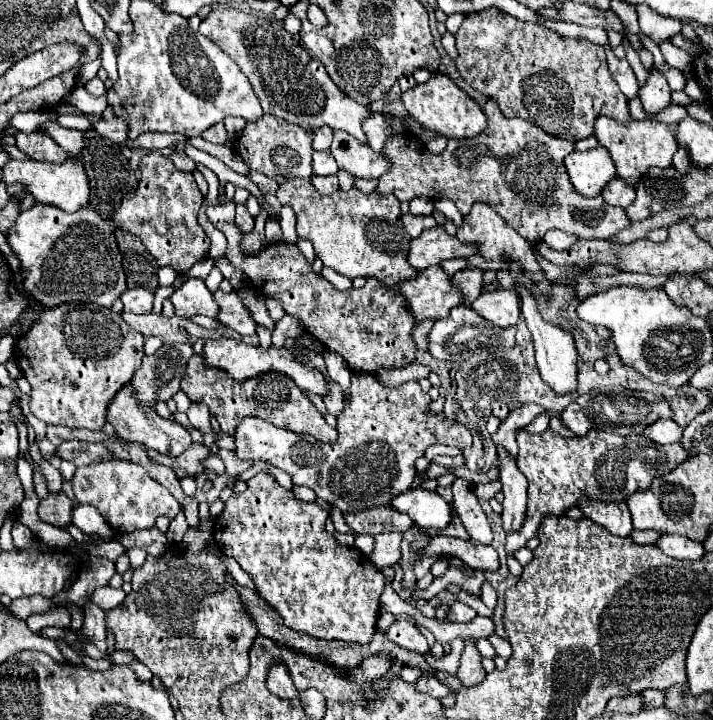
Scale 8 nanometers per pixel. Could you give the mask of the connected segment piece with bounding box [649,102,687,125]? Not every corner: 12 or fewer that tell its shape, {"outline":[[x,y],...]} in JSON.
{"outline":[[673,104],[649,118],[668,125],[679,124],[687,110],[685,106]]}

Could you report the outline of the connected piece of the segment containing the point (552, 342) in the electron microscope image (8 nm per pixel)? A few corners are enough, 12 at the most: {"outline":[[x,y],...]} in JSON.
{"outline":[[517,286],[537,368],[555,394],[577,390],[573,332],[547,322]]}

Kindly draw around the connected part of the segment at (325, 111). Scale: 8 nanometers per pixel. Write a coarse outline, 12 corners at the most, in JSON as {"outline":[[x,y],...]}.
{"outline":[[215,8],[199,34],[263,112],[365,140],[345,96],[275,16]]}

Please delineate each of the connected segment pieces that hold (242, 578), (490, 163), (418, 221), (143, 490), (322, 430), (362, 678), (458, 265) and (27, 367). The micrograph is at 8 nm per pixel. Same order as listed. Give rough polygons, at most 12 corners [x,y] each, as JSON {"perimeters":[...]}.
{"perimeters":[[[227,558],[229,573],[238,584],[256,592],[250,576],[233,558]],[[483,106],[431,154],[409,130],[379,194],[489,204],[517,234],[609,240],[625,208],[569,190],[573,140]],[[403,216],[403,226],[411,238],[425,228],[433,228],[433,216]],[[121,458],[77,468],[73,492],[115,532],[181,510],[173,494]],[[187,362],[181,390],[207,404],[231,438],[245,416],[333,444],[307,394],[289,376],[241,382]],[[373,654],[349,672],[353,682],[383,676],[393,664],[391,658]],[[464,258],[446,260],[441,264],[449,276],[467,266]],[[101,306],[45,310],[13,354],[31,414],[101,430],[143,334]]]}

